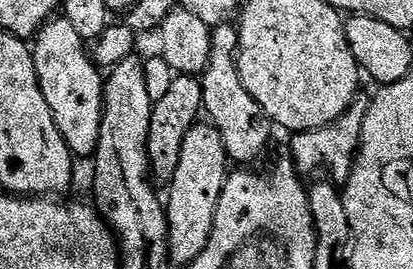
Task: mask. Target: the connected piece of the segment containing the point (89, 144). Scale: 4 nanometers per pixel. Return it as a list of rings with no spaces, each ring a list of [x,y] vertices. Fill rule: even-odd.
[[[51,18],[33,37],[32,51],[44,102],[48,102],[48,110],[52,110],[52,118],[64,142],[75,157],[93,157],[100,142],[104,76],[88,51],[87,41],[76,34],[72,22],[64,18]]]

